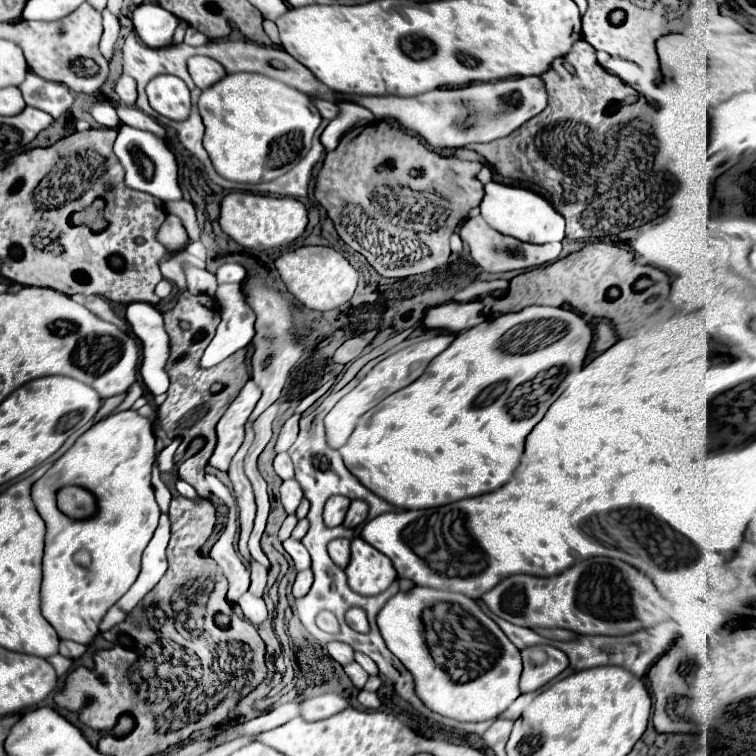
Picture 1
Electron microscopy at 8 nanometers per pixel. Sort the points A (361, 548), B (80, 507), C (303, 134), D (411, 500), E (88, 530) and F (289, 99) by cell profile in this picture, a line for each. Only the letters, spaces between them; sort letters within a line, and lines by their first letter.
A
B
C F
D
E

